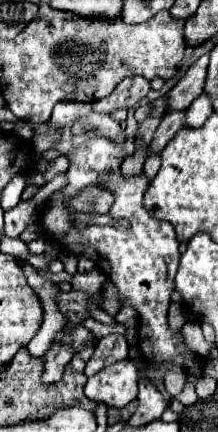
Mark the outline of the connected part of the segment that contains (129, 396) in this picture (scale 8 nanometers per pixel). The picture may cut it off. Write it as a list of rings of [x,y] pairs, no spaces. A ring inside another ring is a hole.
[[[131,359],[117,361],[87,379],[85,395],[95,403],[123,407],[137,397],[139,369]]]

